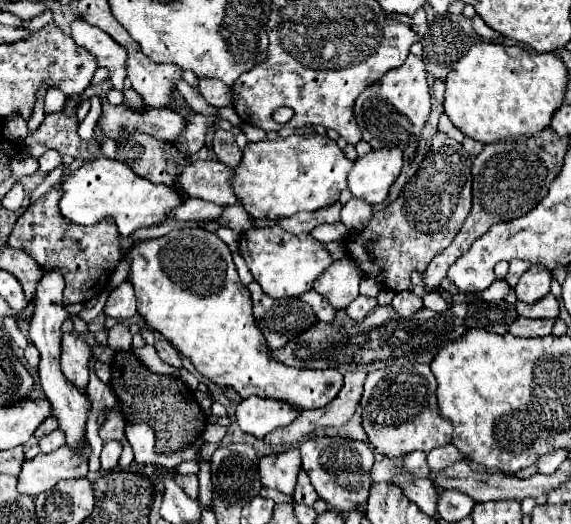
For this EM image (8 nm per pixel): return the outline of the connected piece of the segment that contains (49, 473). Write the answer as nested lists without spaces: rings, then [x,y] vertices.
[[[62,445],[58,451],[52,451],[48,455],[40,453],[34,459],[26,459],[18,475],[18,493],[36,499],[40,493],[50,491],[62,479],[86,477],[88,455],[90,447],[82,455],[76,455],[68,449],[68,445]]]

